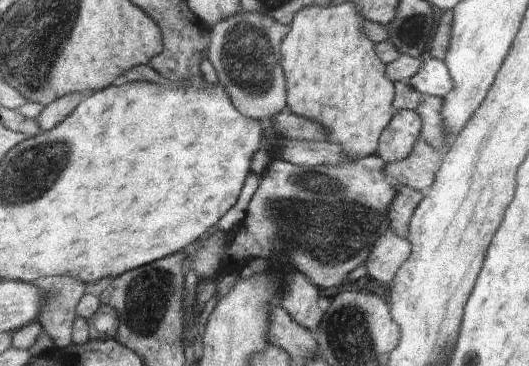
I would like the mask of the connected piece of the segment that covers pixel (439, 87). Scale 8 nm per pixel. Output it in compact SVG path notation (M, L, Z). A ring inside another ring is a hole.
M431 57L423 60L421 65L418 73L407 80L407 83L417 93L442 98L453 87L446 63Z

